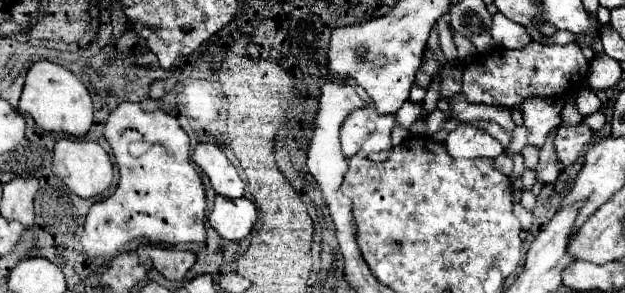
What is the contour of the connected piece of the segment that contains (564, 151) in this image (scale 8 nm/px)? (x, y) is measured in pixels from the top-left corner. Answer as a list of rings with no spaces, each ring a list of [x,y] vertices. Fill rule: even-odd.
[[[580,122],[578,126],[562,126],[562,128],[558,128],[556,140],[554,140],[558,160],[564,166],[574,164],[574,160],[580,156],[582,148],[592,144],[592,134],[594,132],[584,122]]]

